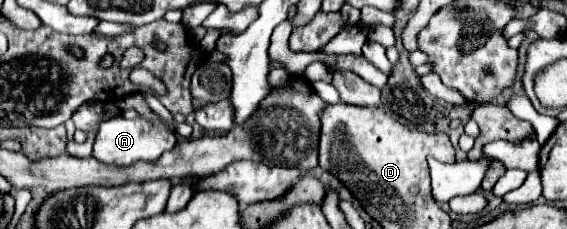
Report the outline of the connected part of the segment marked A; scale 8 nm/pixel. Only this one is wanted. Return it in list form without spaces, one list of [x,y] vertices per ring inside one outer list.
[[[123,116],[105,120],[97,132],[95,144],[93,144],[93,158],[105,164],[115,164],[115,166],[131,166],[139,160],[157,160],[163,152],[171,150],[175,146],[177,138],[173,132],[165,130],[163,126],[159,128],[157,124],[151,124],[147,118],[139,116],[133,120],[127,120]]]

